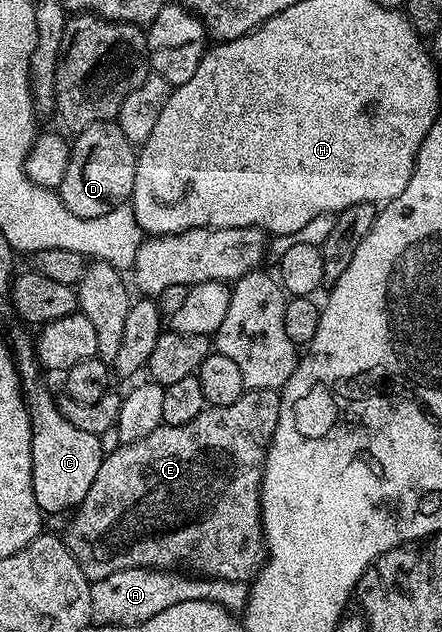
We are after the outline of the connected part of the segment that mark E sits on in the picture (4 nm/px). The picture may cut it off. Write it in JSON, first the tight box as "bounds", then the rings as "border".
{"bounds":[63,390,281,583],"border":[[[255,390],[245,392],[235,403],[230,405],[214,405],[207,407],[191,423],[167,425],[162,423],[145,438],[129,444],[121,444],[113,453],[104,454],[101,458],[99,475],[95,475],[95,483],[91,483],[91,491],[82,499],[75,512],[68,518],[69,526],[63,532],[65,545],[73,552],[83,575],[90,583],[99,579],[107,579],[107,575],[115,575],[115,571],[128,569],[168,569],[180,566],[182,561],[186,570],[202,577],[218,577],[228,581],[252,582],[261,572],[265,564],[265,532],[261,526],[261,480],[265,474],[265,455],[271,439],[275,435],[275,427],[279,423],[279,407],[281,395],[278,390]]]}

